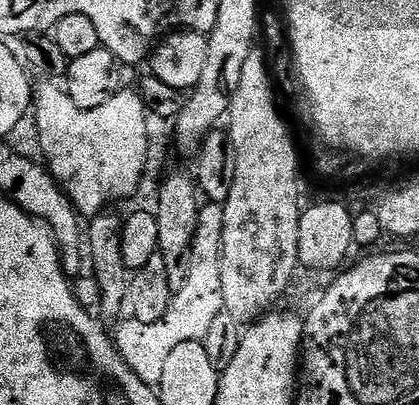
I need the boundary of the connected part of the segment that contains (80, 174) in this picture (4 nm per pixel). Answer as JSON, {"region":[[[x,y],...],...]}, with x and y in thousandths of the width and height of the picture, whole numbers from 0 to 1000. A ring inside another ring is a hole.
{"region":[[[129,205],[88,212],[76,240],[76,299],[91,316],[91,358],[112,388],[107,415],[148,459],[148,474],[165,486],[177,514],[198,538],[222,541],[241,528],[270,496],[317,489],[346,420],[348,388],[360,368],[353,348],[353,272],[337,237],[317,217],[294,220],[258,254],[217,269],[186,269],[181,254]]]}

